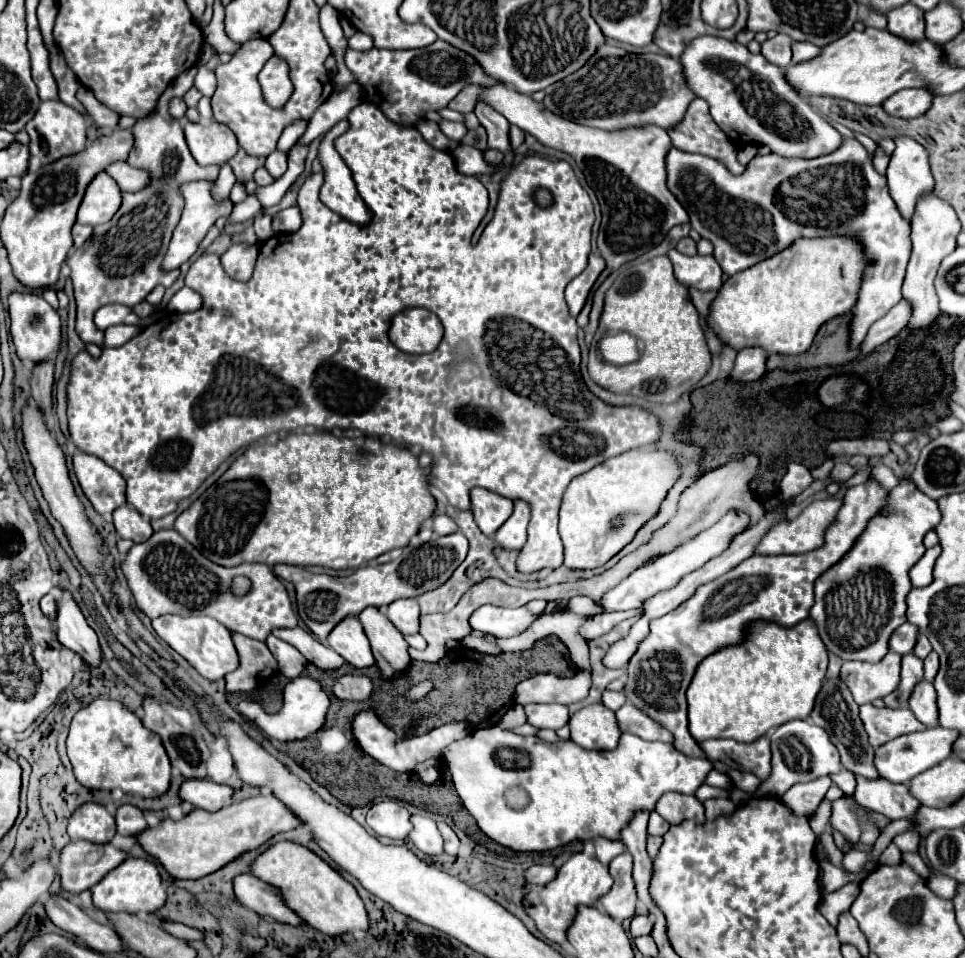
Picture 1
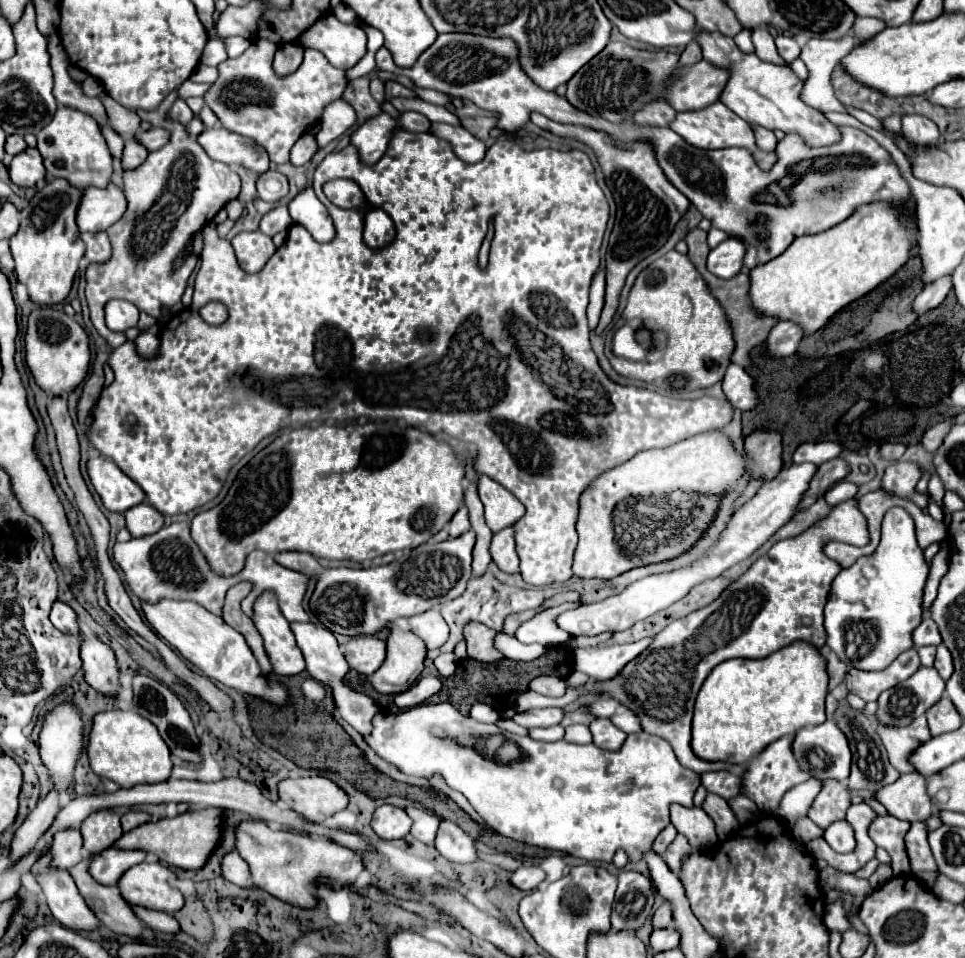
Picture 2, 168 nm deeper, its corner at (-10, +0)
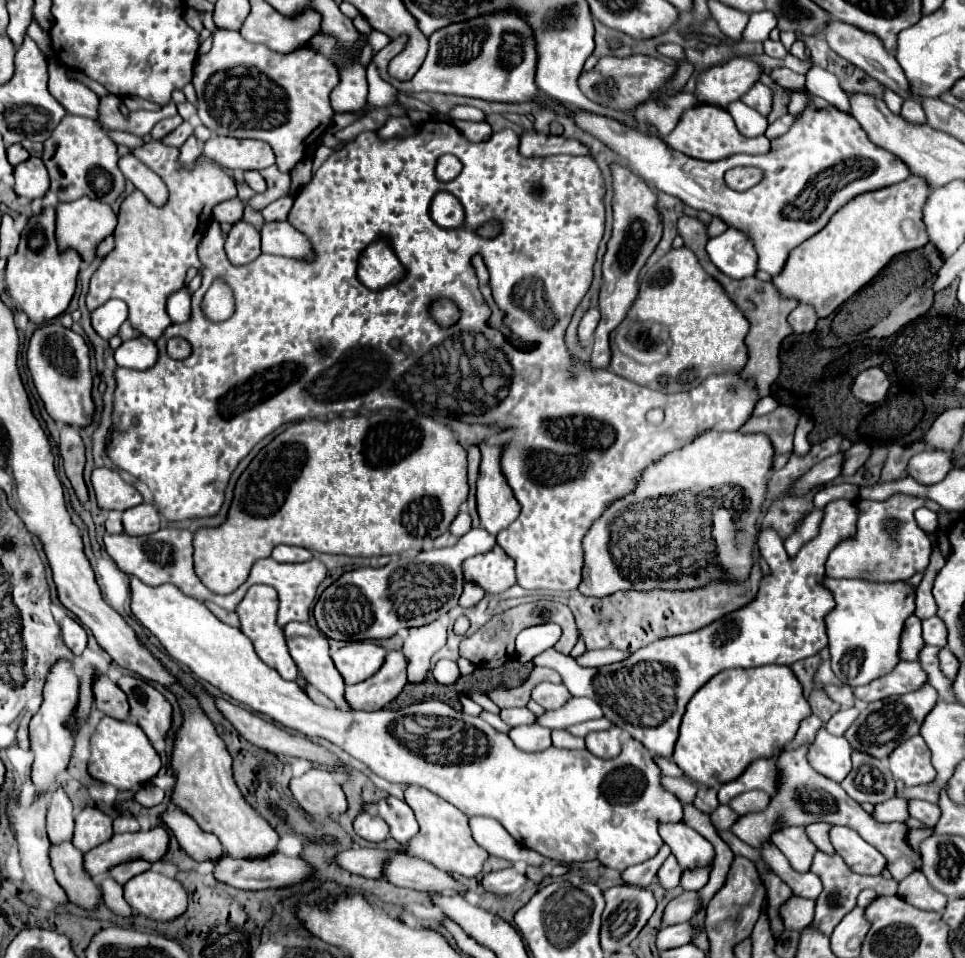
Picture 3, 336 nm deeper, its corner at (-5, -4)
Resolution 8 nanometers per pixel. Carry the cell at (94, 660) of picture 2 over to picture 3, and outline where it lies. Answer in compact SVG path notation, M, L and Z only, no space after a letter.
M103 673L97 675L97 683L93 683L93 693L95 693L95 707L99 711L121 721L129 717L127 695L111 679L107 679L107 675Z

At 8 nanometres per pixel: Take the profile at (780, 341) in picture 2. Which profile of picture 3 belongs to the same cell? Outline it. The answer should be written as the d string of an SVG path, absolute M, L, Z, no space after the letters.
M799 305L793 315L789 315L789 323L795 333L811 333L817 323L817 313L811 305Z

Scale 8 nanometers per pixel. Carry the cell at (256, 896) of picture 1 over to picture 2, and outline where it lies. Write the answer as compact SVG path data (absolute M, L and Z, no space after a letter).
M236 851L224 857L222 873L224 873L226 881L230 881L230 883L234 883L238 887L254 889L254 883L250 881L250 867L248 867L248 863Z

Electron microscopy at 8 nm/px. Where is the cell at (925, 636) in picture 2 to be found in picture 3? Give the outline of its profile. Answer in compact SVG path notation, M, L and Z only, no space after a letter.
M939 617L923 619L921 625L923 625L923 639L927 645L937 645L937 647L947 645L947 627Z

